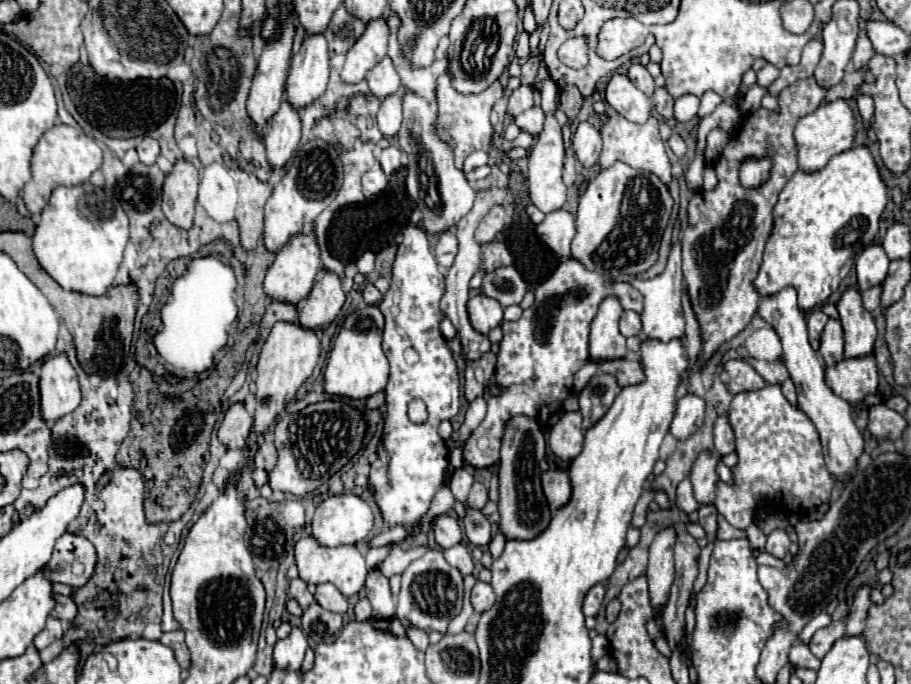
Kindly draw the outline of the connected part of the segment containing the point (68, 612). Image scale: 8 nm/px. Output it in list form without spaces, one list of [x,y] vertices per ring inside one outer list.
[[[58,594],[58,596],[56,596],[56,608],[54,608],[52,616],[58,618],[58,620],[72,622],[72,620],[76,618],[76,614],[78,614],[76,602],[74,602],[70,596],[60,596],[60,594]]]

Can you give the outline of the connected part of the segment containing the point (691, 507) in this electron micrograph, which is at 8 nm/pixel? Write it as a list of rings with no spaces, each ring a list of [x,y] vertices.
[[[682,480],[678,484],[678,490],[676,490],[676,506],[684,512],[694,512],[698,510],[698,502],[694,500],[694,494],[692,494],[692,484],[690,480]]]

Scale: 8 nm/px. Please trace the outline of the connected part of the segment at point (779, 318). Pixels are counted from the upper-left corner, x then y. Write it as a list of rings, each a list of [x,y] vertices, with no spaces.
[[[784,288],[782,292],[778,292],[774,296],[762,296],[758,300],[758,312],[756,314],[776,330],[780,340],[784,340],[786,368],[790,372],[790,378],[796,384],[798,408],[806,412],[806,416],[814,422],[814,426],[820,434],[822,448],[824,448],[824,460],[826,460],[830,474],[838,480],[850,478],[852,472],[856,470],[858,456],[864,452],[864,440],[862,440],[860,430],[854,424],[852,406],[846,400],[842,400],[838,394],[834,394],[830,390],[830,386],[826,384],[826,376],[824,376],[826,366],[822,364],[822,358],[818,356],[818,352],[808,342],[806,318],[802,314],[802,310],[798,308],[796,290]]]

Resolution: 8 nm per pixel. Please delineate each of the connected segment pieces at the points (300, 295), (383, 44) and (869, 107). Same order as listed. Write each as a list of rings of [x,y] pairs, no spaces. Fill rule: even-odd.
[[[314,232],[296,234],[286,242],[286,246],[282,250],[276,252],[276,260],[268,268],[268,274],[264,280],[264,292],[272,300],[298,304],[300,300],[304,300],[310,294],[320,270],[322,270],[322,264],[320,264],[320,246],[316,242],[316,234]]]
[[[384,16],[370,20],[366,24],[364,34],[346,54],[346,62],[342,68],[342,80],[348,84],[356,84],[364,80],[366,72],[374,68],[386,56],[388,36],[390,36],[390,26],[386,26]]]
[[[858,94],[858,110],[860,110],[860,116],[862,116],[862,122],[864,122],[864,128],[870,126],[872,122],[872,116],[874,116],[874,102],[870,96],[862,96]]]

